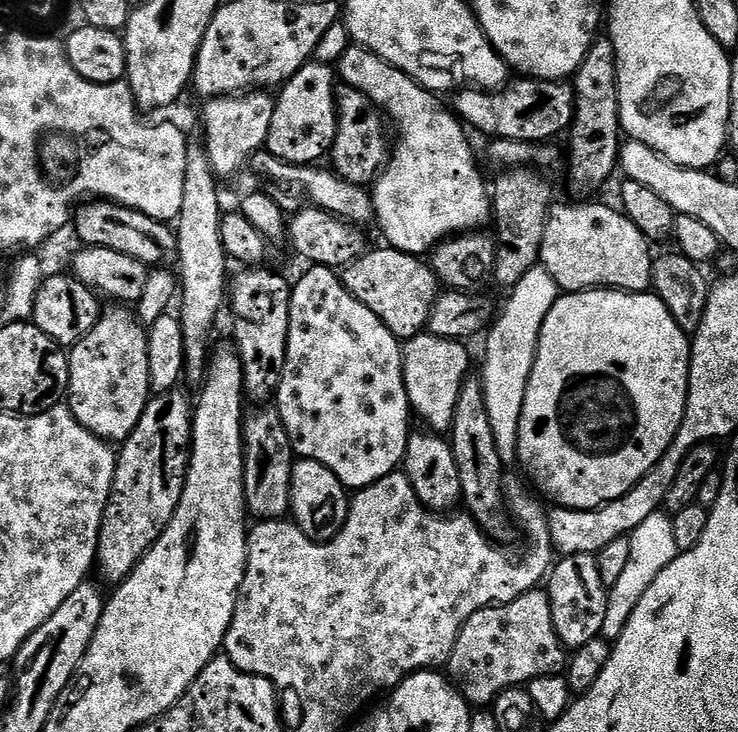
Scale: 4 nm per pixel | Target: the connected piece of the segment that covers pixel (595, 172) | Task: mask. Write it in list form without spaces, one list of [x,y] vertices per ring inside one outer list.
[[[611,40],[592,41],[582,66],[574,77],[574,107],[572,123],[566,133],[566,164],[568,160],[568,188],[584,198],[587,192],[596,192],[618,168],[618,151],[622,143],[618,86],[616,85],[616,51]]]

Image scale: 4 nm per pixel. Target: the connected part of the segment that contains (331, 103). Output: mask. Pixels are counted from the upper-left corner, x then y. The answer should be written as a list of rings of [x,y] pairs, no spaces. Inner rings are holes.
[[[309,62],[286,81],[275,97],[274,118],[266,149],[287,164],[315,165],[329,155],[336,133],[336,85],[338,76],[329,65]]]

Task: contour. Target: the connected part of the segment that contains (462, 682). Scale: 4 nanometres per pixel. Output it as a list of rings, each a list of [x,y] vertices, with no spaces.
[[[533,590],[522,594],[522,598],[514,598],[514,602],[493,604],[471,616],[458,634],[446,672],[469,705],[488,706],[507,688],[519,688],[534,678],[557,675],[565,664],[566,649],[554,630],[548,593]]]

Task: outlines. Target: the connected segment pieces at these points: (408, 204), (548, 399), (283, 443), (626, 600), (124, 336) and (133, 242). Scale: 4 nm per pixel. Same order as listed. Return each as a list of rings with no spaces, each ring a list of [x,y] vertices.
[[[348,48],[340,59],[338,76],[343,83],[354,86],[354,90],[366,94],[366,98],[375,108],[380,109],[394,129],[394,147],[391,149],[388,162],[370,188],[374,224],[375,227],[380,227],[381,234],[388,239],[385,240],[387,247],[397,248],[411,256],[423,257],[431,253],[442,240],[483,229],[483,224],[487,220],[489,223],[493,215],[490,188],[487,183],[484,185],[484,180],[480,177],[465,125],[445,105],[444,109],[436,101],[439,99],[428,89],[368,48]]]
[[[593,288],[586,292],[561,295],[546,314],[520,415],[516,455],[519,467],[522,466],[528,471],[527,479],[537,489],[540,487],[550,499],[556,500],[552,502],[562,508],[601,508],[604,504],[614,502],[614,498],[622,498],[622,494],[629,492],[656,465],[658,458],[666,454],[678,434],[678,426],[686,410],[688,363],[691,357],[690,336],[679,328],[663,302],[651,291],[618,292],[614,288]]]
[[[256,406],[244,418],[244,497],[249,517],[257,521],[283,520],[292,506],[294,453],[282,426],[280,413],[272,406]]]
[[[663,511],[650,514],[638,530],[634,530],[628,537],[630,542],[630,558],[626,561],[626,571],[619,576],[618,582],[608,589],[608,601],[606,602],[606,620],[602,622],[603,639],[609,642],[615,642],[622,634],[630,614],[634,614],[634,606],[642,602],[642,594],[650,590],[650,585],[670,562],[678,555],[674,546],[674,530],[672,529],[672,516],[665,514]]]
[[[112,306],[105,311],[99,322],[77,344],[71,345],[68,352],[68,390],[66,407],[74,414],[86,430],[93,432],[98,438],[109,442],[123,442],[138,426],[142,414],[146,410],[152,387],[150,386],[150,362],[148,358],[148,333],[145,325],[124,306]]]
[[[93,199],[81,203],[74,212],[74,228],[75,224],[81,245],[118,250],[118,254],[126,254],[149,266],[163,265],[164,259],[171,257],[176,250],[176,233],[165,221],[155,220],[138,210],[106,200]]]

